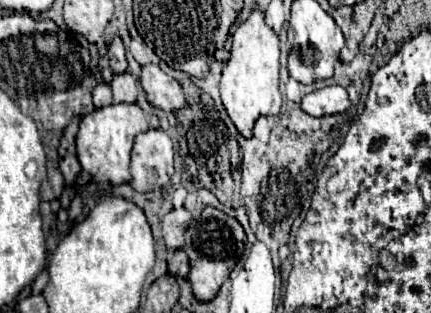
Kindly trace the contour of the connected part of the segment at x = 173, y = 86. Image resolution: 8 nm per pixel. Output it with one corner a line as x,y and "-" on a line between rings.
157,64
143,66
141,86
147,94
147,100
165,112
175,112
185,106
185,96
179,82
163,72

